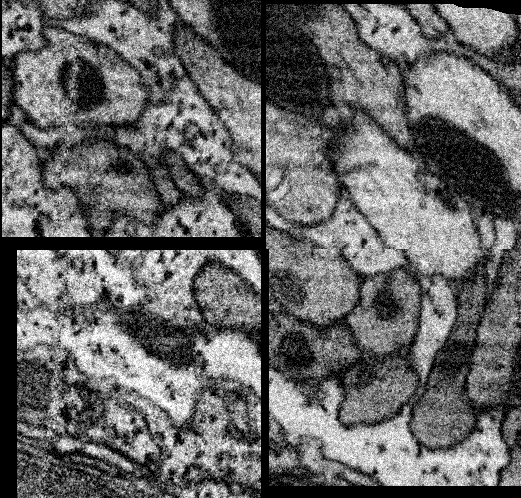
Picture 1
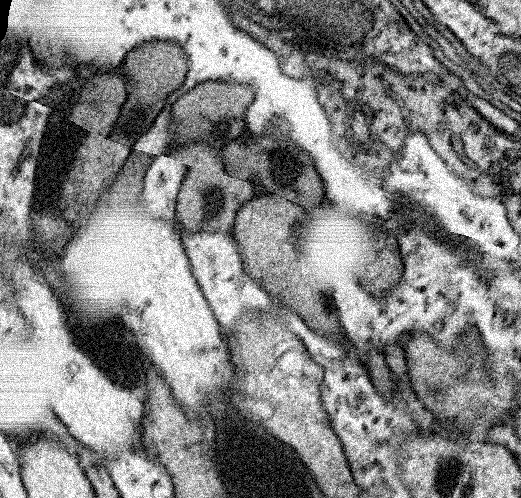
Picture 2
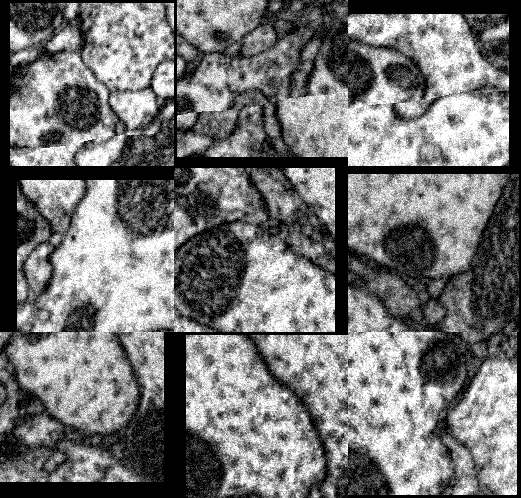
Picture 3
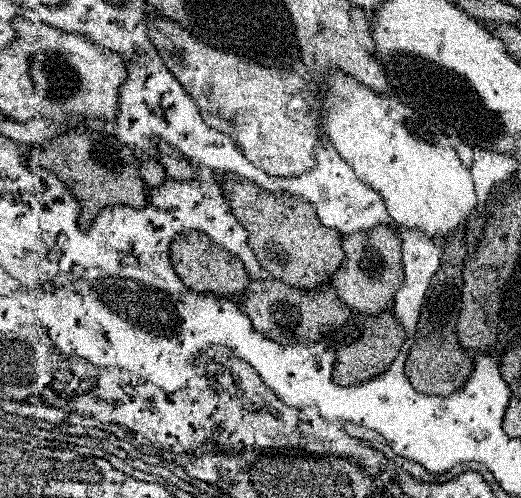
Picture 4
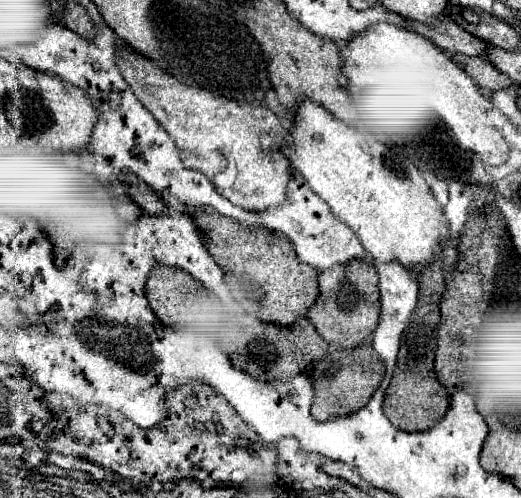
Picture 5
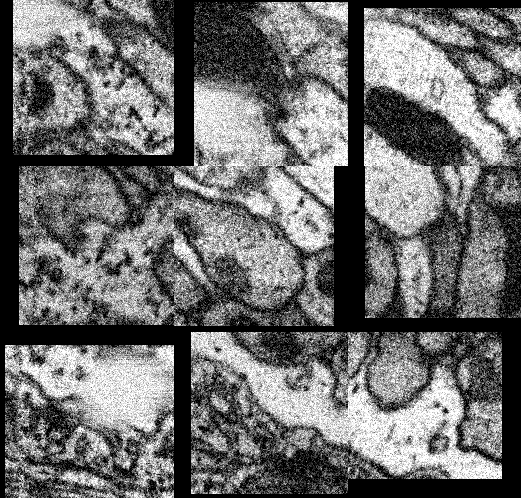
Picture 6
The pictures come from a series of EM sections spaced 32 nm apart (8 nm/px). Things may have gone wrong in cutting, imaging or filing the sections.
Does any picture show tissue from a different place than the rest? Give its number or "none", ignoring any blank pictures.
3

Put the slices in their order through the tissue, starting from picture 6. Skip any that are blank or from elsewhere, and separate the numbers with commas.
6, 2, 1, 5, 4

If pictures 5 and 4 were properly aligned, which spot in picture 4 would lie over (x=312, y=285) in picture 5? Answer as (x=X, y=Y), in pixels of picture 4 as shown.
(x=335, y=247)

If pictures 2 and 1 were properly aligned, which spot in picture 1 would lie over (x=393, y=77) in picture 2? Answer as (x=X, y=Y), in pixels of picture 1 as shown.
(x=217, y=472)

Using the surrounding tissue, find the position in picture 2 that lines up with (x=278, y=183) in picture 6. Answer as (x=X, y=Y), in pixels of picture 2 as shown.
(x=229, y=313)

